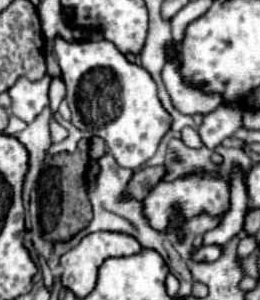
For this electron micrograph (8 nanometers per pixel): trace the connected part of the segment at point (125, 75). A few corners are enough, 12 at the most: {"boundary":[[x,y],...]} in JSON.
{"boundary":[[107,41],[53,49],[71,121],[137,171],[171,129],[157,85]]}

